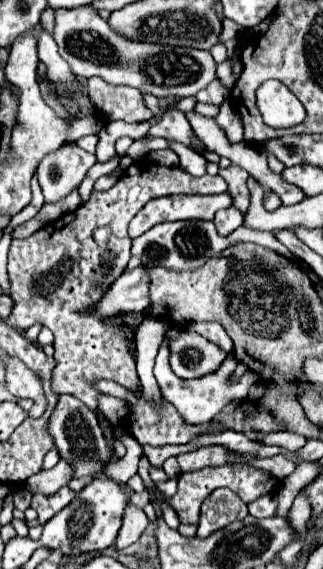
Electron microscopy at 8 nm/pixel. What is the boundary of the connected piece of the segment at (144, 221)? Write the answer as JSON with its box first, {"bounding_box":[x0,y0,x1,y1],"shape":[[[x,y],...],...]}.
{"bounding_box":[128,193,232,239],"shape":[[[228,193],[208,195],[208,197],[204,197],[204,195],[174,195],[174,197],[154,199],[132,219],[128,233],[132,239],[136,239],[160,221],[180,221],[180,219],[212,221],[218,209],[224,209],[230,205],[232,205],[232,197]]]}

